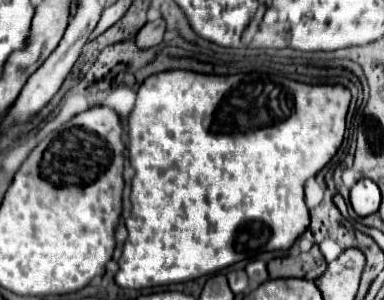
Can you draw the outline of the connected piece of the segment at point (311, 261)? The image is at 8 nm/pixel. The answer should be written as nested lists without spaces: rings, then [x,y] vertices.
[[[313,246],[309,252],[299,256],[283,256],[273,258],[267,264],[271,278],[307,278],[315,280],[319,278],[327,268],[327,262],[319,250],[319,246]]]

